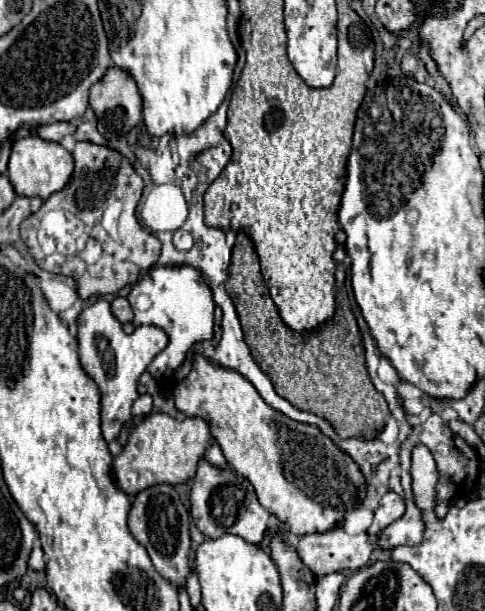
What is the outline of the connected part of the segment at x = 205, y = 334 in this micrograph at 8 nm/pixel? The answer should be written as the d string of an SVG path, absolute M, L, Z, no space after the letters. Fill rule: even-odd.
M179 265L179 267L153 267L149 269L139 283L133 287L133 291L129 293L129 303L133 307L135 319L133 325L155 325L159 329L163 329L169 337L167 349L163 349L147 367L147 371L151 373L151 377L157 381L157 385L161 389L169 389L175 381L175 369L181 367L181 363L187 357L187 351L199 343L199 341L207 341L213 337L213 311L215 311L215 303L213 303L213 295L209 285L205 283L205 279L201 277L201 273L195 267L189 265ZM139 295L147 295L151 299L151 307L147 311L139 311L135 301Z

